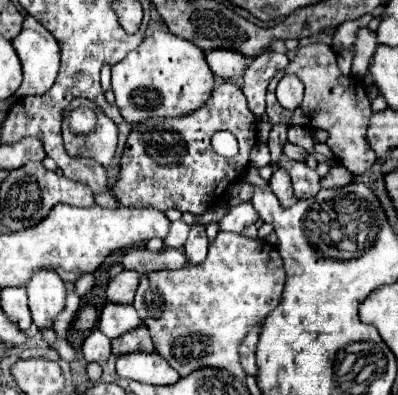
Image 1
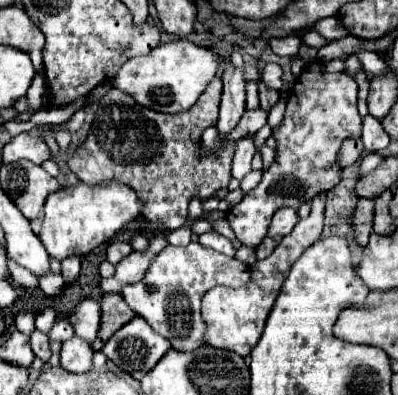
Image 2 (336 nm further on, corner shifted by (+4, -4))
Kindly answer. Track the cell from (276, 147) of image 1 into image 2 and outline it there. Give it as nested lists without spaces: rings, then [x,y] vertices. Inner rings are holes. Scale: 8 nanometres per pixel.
[[[262,82],[258,84],[258,92],[260,92],[260,108],[264,112],[270,112],[272,106],[278,104],[278,90],[272,90],[272,88],[266,88]]]

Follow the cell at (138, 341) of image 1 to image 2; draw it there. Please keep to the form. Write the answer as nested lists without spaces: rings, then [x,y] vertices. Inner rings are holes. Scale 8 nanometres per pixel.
[[[104,294],[100,304],[102,304],[102,324],[98,338],[92,344],[94,350],[100,350],[116,330],[120,330],[124,324],[128,324],[128,320],[134,318],[134,312],[128,308],[128,304],[120,294]]]

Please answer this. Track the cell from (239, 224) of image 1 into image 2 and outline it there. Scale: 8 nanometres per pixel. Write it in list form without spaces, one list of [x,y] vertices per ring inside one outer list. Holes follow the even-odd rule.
[[[310,62],[296,78],[292,94],[286,102],[284,120],[274,138],[278,140],[276,160],[262,174],[260,184],[244,194],[226,216],[236,238],[246,246],[258,246],[268,232],[270,218],[282,206],[298,208],[316,194],[338,184],[336,156],[344,140],[362,136],[362,116],[356,108],[358,86],[348,72],[328,72],[322,62]]]

